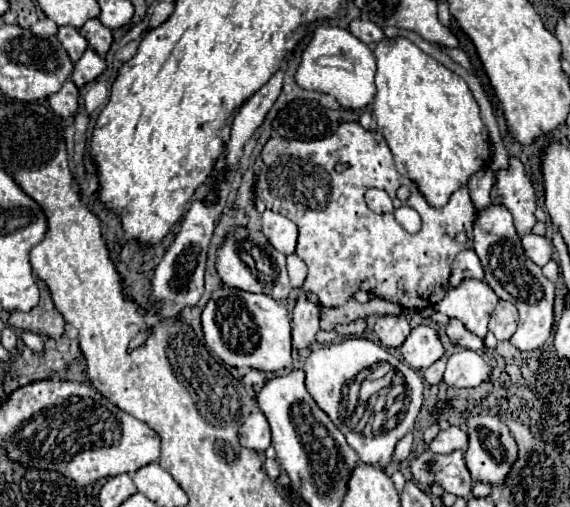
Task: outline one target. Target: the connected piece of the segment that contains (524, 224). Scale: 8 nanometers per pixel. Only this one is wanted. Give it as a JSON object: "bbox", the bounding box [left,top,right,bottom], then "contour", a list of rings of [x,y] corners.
{"bbox":[496,156,536,234],"contour":[[[510,156],[510,168],[496,172],[496,188],[498,188],[498,202],[504,204],[512,216],[518,234],[526,234],[536,224],[534,210],[536,210],[536,196],[532,182],[526,178],[524,166],[518,158]]]}

